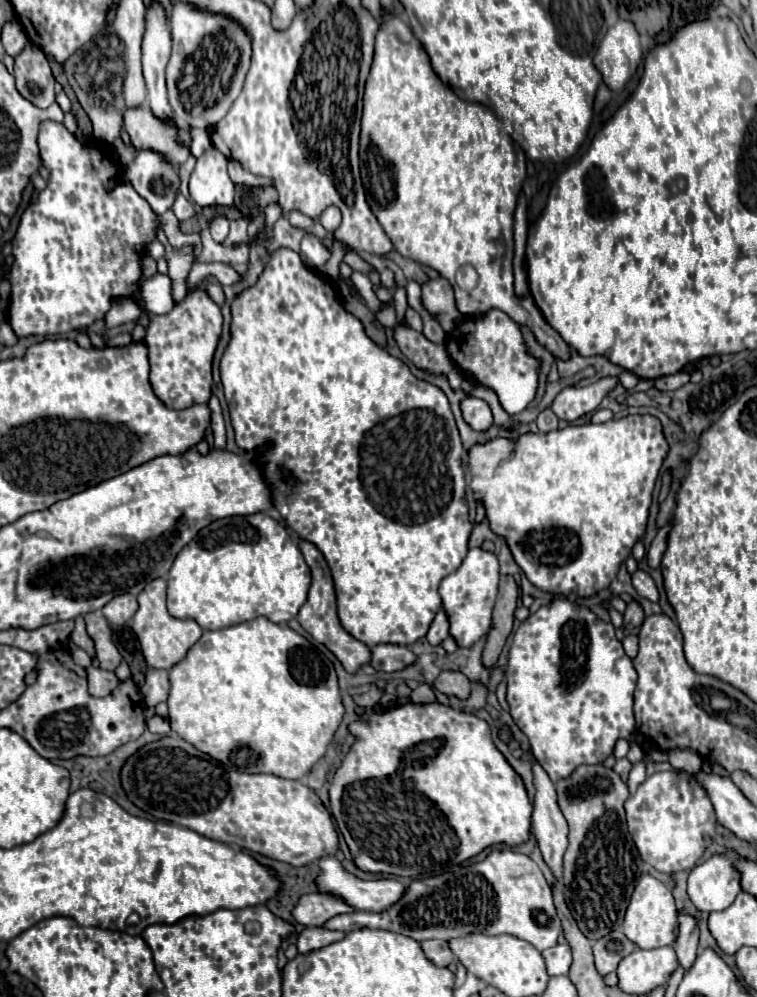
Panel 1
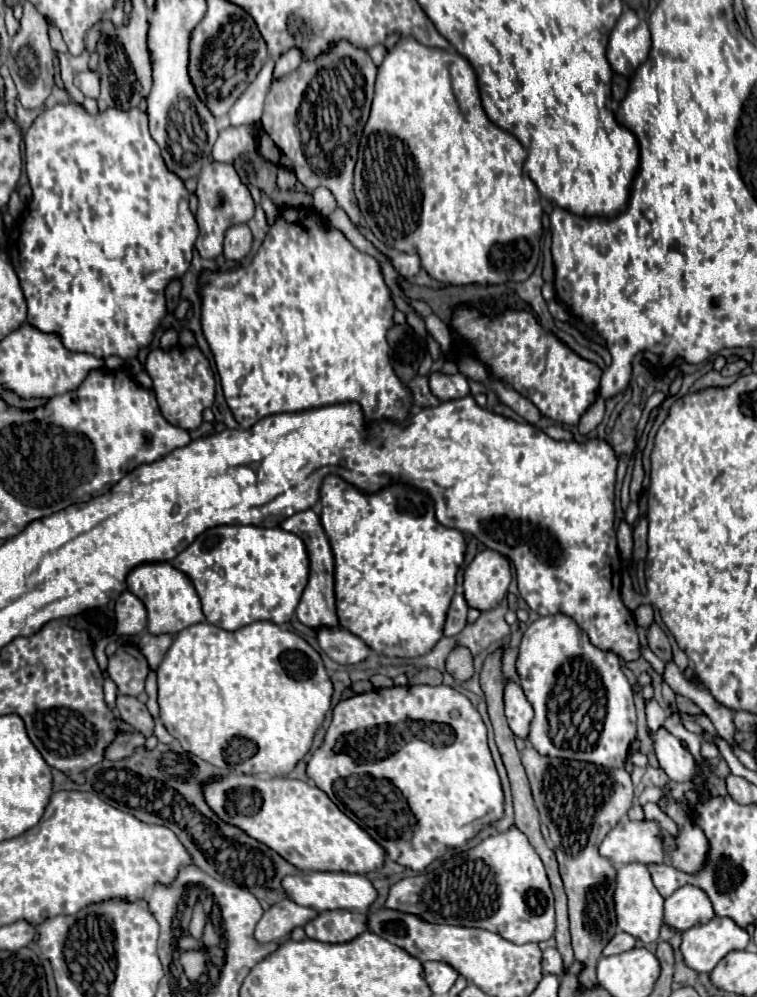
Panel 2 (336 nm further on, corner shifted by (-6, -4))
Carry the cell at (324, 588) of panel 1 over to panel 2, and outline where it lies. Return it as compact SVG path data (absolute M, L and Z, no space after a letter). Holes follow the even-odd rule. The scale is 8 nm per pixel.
M308 509L308 511L300 511L292 517L288 517L284 523L282 523L282 529L284 531L290 531L290 533L296 533L306 549L308 549L308 557L310 557L310 581L304 589L304 595L300 599L300 605L296 609L296 617L302 625L310 627L310 629L320 629L320 627L328 627L328 629L334 629L334 627L340 627L338 623L338 615L336 615L336 595L334 595L334 555L332 555L332 549L330 549L330 543L328 543L328 537L320 525L320 519L318 515Z

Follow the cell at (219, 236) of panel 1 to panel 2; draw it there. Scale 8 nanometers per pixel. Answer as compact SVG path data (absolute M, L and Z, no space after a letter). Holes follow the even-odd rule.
M232 225L226 231L226 237L224 237L226 259L238 261L238 259L246 257L250 253L250 247L252 247L252 233L250 233L248 225Z

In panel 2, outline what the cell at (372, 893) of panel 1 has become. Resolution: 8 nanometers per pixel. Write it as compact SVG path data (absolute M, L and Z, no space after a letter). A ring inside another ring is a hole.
M304 873L304 875L294 875L294 877L284 877L282 879L284 889L288 895L304 907L316 909L316 911L332 911L332 909L346 909L346 911L360 911L368 913L370 905L376 901L378 891L374 885L364 877L364 875L350 875L350 873Z

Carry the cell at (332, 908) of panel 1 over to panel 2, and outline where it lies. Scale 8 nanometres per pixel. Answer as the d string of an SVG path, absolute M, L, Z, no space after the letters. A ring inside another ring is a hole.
M284 899L276 905L272 905L262 919L258 921L258 927L254 931L256 941L268 943L278 941L292 933L294 927L304 927L308 921L312 921L318 913L310 907L302 907L290 899Z

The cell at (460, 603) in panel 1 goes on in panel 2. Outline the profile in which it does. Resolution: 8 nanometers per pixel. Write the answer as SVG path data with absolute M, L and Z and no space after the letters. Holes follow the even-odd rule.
M492 549L478 553L464 571L464 597L468 607L482 613L494 609L506 597L510 579L510 561L504 555Z

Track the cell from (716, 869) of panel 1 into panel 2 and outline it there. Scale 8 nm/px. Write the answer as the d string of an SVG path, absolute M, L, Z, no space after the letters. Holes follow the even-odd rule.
M684 885L676 889L664 905L664 923L674 927L676 931L686 931L694 925L704 925L714 917L714 907L710 905L710 897L702 893L696 885Z

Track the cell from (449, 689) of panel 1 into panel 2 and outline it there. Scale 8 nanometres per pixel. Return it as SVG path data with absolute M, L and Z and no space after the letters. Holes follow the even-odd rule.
M456 647L446 659L446 671L458 681L468 681L474 675L470 651L466 647Z

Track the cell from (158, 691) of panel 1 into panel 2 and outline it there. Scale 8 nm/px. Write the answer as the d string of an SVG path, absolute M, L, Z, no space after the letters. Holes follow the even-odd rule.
M150 633L142 635L140 649L152 671L156 671L158 665L162 663L162 657L166 655L166 649L170 649L172 639L174 639L172 635L150 635Z

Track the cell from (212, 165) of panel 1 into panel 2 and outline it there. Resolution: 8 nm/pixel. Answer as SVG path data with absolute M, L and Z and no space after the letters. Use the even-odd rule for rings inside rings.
M208 163L202 167L198 175L198 187L196 187L196 197L198 197L198 211L196 211L196 221L198 221L198 241L196 249L204 259L216 259L222 253L222 239L224 231L230 225L246 223L254 215L254 201L250 197L248 187L240 181L238 173L230 163Z

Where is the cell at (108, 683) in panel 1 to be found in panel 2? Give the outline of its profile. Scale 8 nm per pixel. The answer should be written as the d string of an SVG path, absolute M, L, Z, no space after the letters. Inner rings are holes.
M118 695L116 697L116 709L120 713L120 717L130 723L136 731L140 731L144 737L152 735L152 715L148 713L146 705L140 703L136 697L128 697L128 695Z

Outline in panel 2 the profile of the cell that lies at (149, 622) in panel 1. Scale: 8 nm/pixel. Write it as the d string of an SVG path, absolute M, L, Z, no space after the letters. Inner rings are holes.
M170 563L138 565L136 569L130 571L126 583L128 583L128 591L138 595L138 599L144 603L144 607L148 611L148 627L146 627L148 633L176 635L190 625L206 621L192 581L182 571L174 569Z

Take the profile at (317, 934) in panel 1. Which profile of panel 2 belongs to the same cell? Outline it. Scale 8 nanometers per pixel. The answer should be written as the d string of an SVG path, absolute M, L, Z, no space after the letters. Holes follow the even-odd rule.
M324 911L312 919L304 931L310 939L322 943L346 943L368 929L368 915L360 911Z

